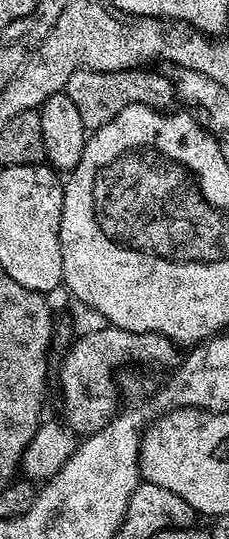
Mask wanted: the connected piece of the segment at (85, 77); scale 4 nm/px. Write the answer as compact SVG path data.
M135 69L133 71L77 71L68 77L66 95L72 97L72 102L76 105L76 110L80 112L80 121L84 121L87 132L99 131L120 109L128 109L128 105L144 105L155 109L170 109L176 103L176 92L171 76L160 75L156 69Z

